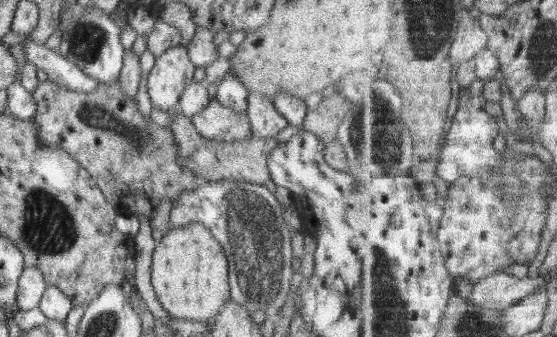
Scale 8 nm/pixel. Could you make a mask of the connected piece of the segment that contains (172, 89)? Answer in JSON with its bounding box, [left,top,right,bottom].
[147,45,196,111]

